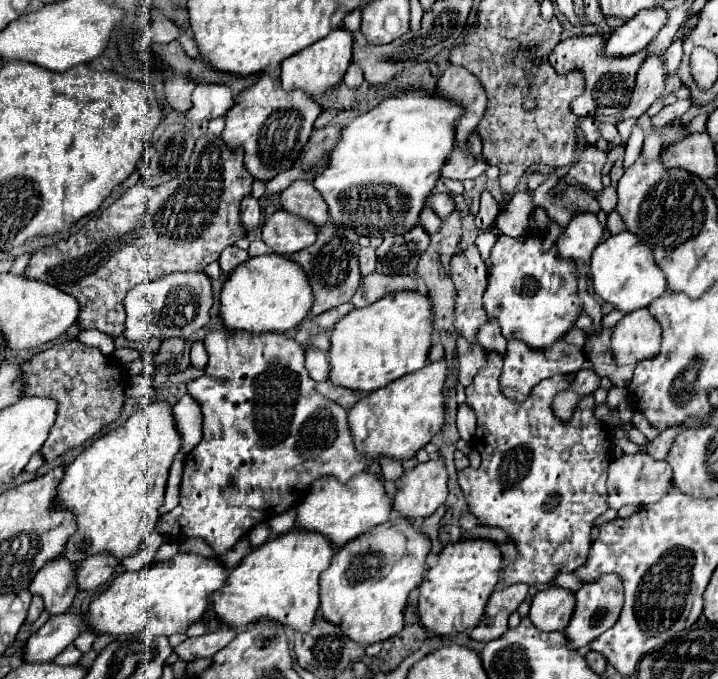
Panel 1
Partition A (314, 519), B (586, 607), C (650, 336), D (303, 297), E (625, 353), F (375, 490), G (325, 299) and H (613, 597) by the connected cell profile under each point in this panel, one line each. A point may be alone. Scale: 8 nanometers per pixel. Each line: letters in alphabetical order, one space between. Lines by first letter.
A F
B H
C E
D
G

